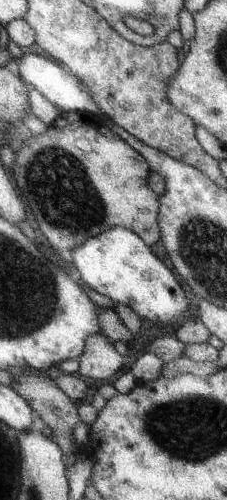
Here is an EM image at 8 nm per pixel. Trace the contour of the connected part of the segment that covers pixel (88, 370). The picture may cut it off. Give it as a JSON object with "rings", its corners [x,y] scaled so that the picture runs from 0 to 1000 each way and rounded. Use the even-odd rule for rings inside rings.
{"rings":[[[410,670],[392,678],[392,694],[374,694],[374,710],[348,718],[344,746],[427,762],[471,762],[524,742],[551,714],[507,698],[507,690],[463,670]]]}

